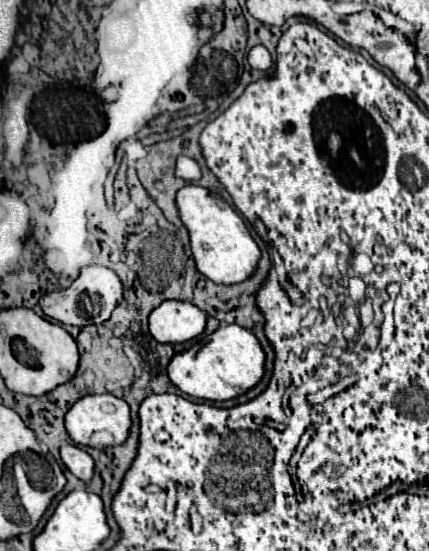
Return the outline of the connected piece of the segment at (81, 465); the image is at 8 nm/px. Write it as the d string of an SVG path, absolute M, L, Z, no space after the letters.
M64 444L60 448L60 456L62 456L62 462L66 464L66 468L76 476L80 478L82 482L90 482L92 476L94 476L94 460L88 452L84 452L82 448L74 446L74 444Z

